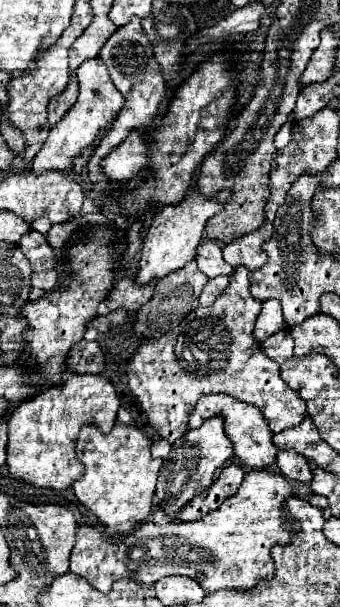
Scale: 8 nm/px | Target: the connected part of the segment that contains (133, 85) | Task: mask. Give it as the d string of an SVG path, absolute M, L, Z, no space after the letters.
M132 17L132 21L128 25L120 27L104 43L98 57L106 63L116 89L124 97L124 109L118 113L118 117L114 121L114 129L108 133L108 137L102 139L100 147L96 147L96 151L94 151L94 157L88 161L88 177L94 183L96 191L110 193L110 181L104 177L104 173L100 169L100 161L104 159L106 153L110 153L116 145L120 145L130 131L148 129L152 125L152 121L156 119L156 113L158 113L158 105L166 97L166 85L164 85L164 77L160 73L160 65L158 65L154 51L152 51L152 43L148 41L138 17Z

